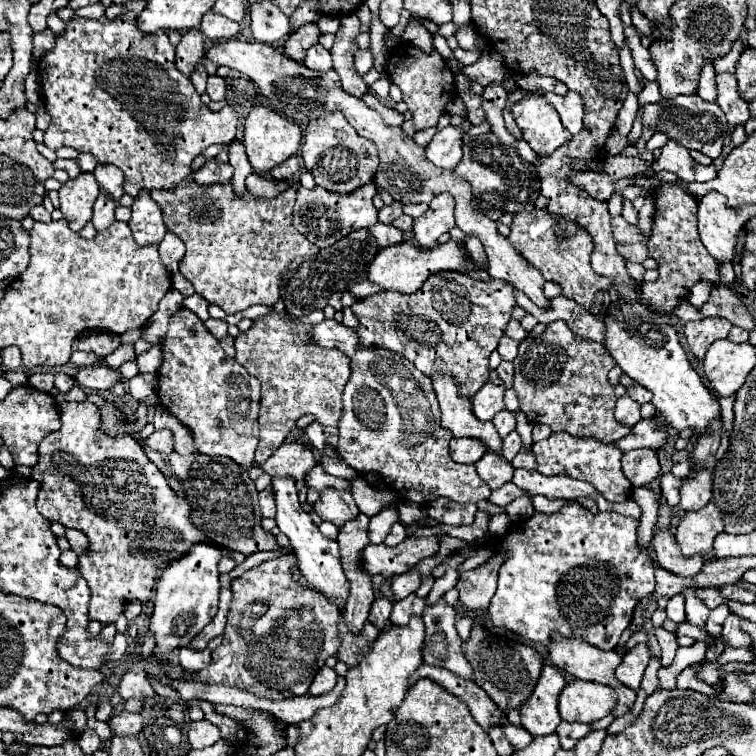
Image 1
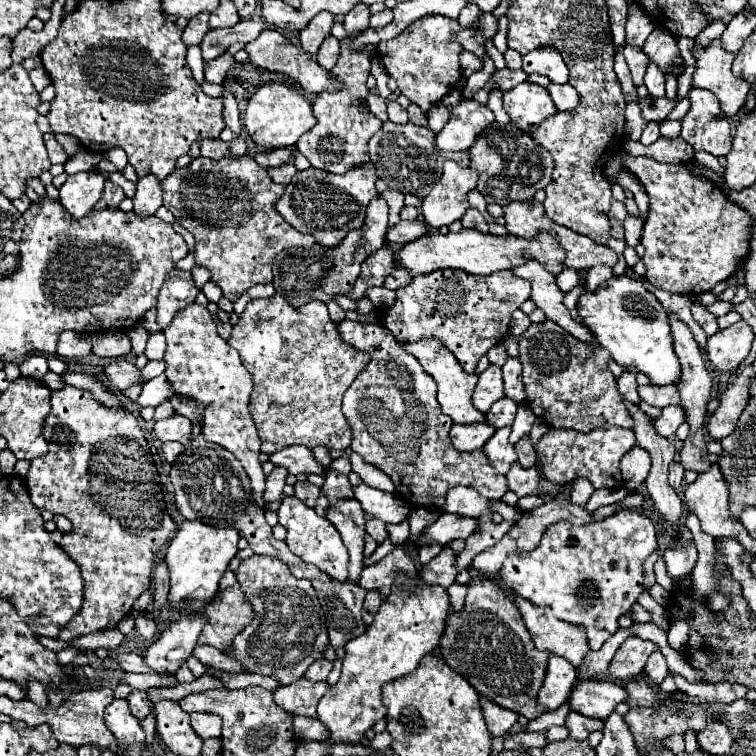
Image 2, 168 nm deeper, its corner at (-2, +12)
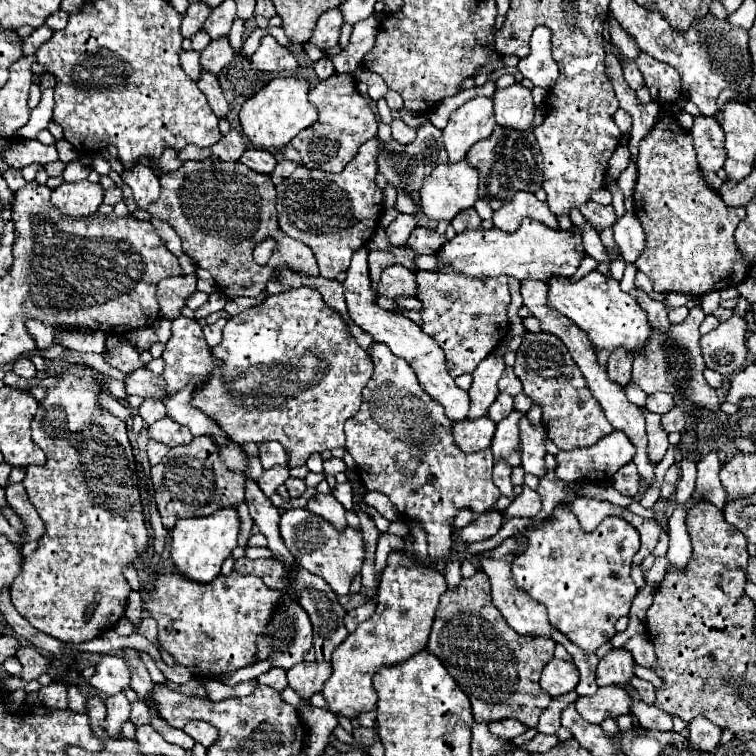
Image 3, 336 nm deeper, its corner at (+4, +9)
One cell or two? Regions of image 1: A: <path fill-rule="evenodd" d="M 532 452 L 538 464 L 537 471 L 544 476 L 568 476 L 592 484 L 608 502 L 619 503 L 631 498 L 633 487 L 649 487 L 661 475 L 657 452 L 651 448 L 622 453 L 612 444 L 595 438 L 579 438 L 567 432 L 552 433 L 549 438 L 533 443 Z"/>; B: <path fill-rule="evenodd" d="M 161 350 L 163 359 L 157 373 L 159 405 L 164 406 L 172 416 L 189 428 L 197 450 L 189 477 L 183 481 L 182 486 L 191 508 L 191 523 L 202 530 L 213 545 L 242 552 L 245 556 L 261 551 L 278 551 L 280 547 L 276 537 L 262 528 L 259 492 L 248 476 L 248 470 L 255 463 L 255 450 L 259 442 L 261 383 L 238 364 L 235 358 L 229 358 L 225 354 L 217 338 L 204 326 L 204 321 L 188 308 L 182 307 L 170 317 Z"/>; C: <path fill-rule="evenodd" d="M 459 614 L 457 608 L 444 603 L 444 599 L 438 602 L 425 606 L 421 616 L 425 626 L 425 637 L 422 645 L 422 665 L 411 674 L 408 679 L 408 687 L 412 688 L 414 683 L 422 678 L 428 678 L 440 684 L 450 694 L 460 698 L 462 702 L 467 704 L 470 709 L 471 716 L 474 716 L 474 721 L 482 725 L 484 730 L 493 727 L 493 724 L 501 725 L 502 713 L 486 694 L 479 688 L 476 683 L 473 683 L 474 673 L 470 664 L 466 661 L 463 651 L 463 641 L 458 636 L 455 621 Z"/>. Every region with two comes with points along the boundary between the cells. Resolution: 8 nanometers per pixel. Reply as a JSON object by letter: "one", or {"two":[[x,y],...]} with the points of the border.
{"A":{"two":[[623,453],[620,461],[621,470],[633,486]]},"B":{"two":[[197,453],[226,455],[247,470]]},"C":{"two":[[423,663],[444,667],[463,679],[472,681]]}}

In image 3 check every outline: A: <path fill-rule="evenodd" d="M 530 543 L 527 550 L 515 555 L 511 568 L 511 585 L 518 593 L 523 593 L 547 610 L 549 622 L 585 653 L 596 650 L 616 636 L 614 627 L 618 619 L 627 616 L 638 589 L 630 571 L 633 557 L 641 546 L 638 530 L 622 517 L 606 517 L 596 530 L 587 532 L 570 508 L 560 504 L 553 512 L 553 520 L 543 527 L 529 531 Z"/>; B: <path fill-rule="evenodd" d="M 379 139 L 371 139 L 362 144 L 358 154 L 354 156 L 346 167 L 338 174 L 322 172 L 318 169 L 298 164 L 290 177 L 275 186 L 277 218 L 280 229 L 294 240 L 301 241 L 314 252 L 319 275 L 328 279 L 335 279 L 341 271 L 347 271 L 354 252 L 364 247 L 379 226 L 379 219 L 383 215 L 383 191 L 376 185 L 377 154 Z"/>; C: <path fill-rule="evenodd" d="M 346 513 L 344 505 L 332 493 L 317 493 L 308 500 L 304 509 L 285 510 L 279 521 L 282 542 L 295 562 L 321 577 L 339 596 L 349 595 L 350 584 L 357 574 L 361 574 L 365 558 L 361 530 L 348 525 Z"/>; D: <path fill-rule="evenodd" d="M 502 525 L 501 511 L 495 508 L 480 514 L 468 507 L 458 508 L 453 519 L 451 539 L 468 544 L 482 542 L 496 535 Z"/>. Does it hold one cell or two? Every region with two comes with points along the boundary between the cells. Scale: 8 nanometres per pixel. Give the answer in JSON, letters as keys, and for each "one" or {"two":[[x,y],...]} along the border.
{"A":"one","B":"one","C":{"two":[[304,508],[322,516],[340,531],[343,531],[348,525]]},"D":{"two":[[477,514],[472,522],[465,526],[453,528]]}}

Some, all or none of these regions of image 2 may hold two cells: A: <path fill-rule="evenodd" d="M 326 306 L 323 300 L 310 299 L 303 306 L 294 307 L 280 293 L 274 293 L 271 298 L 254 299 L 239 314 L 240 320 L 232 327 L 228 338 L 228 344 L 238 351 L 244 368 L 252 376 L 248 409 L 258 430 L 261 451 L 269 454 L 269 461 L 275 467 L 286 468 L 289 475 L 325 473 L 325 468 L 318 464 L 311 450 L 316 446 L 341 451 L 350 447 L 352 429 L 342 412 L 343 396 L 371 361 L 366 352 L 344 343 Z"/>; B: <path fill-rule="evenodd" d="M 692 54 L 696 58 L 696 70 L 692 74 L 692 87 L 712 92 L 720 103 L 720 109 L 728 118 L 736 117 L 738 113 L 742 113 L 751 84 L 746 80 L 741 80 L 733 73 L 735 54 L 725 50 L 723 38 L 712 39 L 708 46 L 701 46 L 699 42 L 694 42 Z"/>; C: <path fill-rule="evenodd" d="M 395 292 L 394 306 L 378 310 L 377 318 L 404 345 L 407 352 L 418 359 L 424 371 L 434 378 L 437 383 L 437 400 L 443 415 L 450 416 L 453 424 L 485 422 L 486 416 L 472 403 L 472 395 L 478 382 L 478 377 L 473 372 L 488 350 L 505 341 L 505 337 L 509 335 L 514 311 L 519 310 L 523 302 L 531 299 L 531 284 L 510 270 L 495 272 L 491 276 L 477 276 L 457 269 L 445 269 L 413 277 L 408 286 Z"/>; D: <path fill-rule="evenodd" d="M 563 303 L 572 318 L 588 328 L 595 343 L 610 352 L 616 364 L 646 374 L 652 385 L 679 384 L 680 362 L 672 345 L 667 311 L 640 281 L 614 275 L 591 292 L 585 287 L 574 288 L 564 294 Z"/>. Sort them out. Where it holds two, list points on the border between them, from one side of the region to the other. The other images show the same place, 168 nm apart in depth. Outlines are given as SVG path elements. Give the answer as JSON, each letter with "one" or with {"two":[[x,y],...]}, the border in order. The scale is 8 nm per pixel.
{"A":{"two":[[310,449],[306,445],[292,444],[277,449],[269,455]]},"B":"one","C":{"two":[[403,344],[424,337],[435,337],[451,351],[459,365],[472,375]]},"D":{"two":[[586,289],[577,299],[576,305],[576,311],[582,322]]}}

